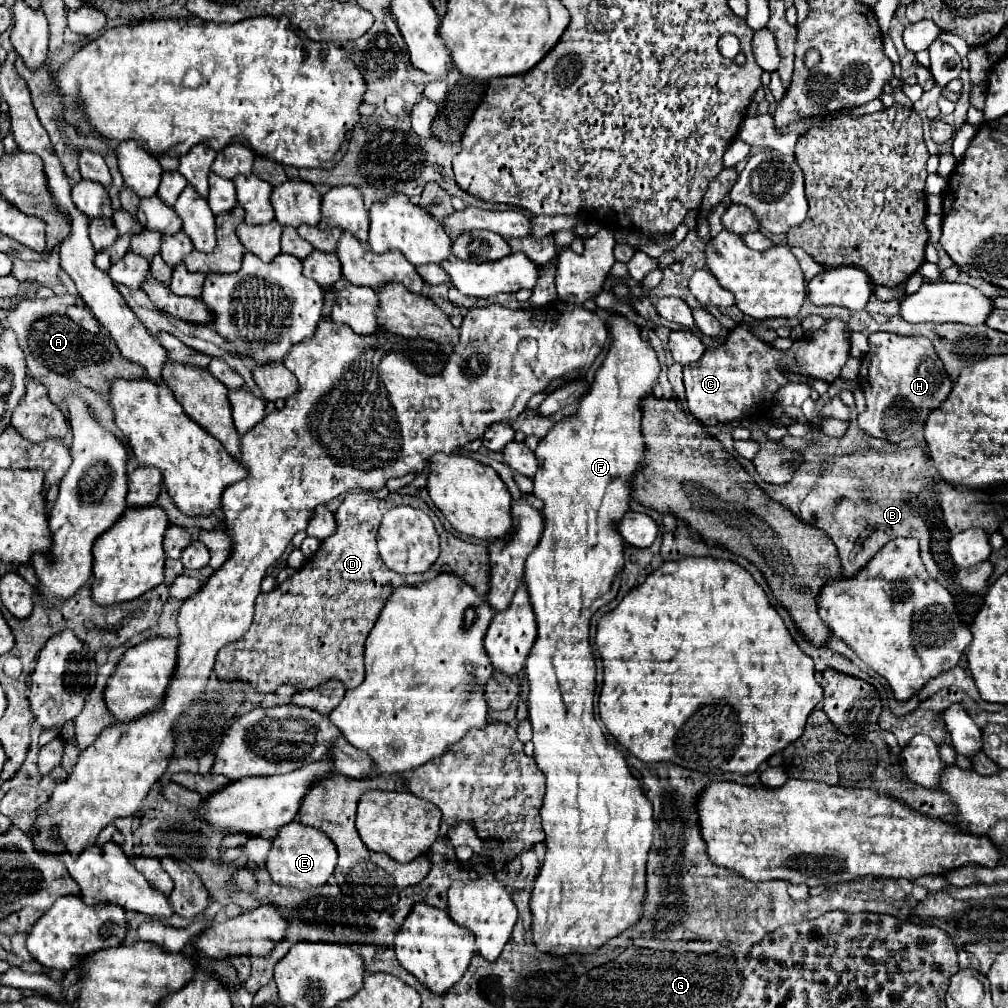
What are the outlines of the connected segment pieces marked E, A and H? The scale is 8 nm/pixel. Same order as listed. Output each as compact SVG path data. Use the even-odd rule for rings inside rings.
M291 821L279 829L275 837L275 847L267 857L267 871L275 883L287 889L311 889L321 887L333 875L337 865L337 847L335 843L319 829L307 827L303 823Z
M45 315L37 319L29 331L27 347L33 353L39 363L43 363L47 369L69 377L71 381L77 381L85 387L91 387L93 391L107 393L107 385L111 385L113 379L141 379L145 377L143 367L137 363L131 363L119 355L119 349L115 341L105 335L93 335L89 331L83 331L77 323L73 323L67 315Z
M895 333L869 335L869 353L863 359L859 371L859 385L867 399L867 411L857 417L861 429L883 425L887 417L895 415L919 415L939 407L951 391L951 381L943 369L941 359L927 337L903 337Z

